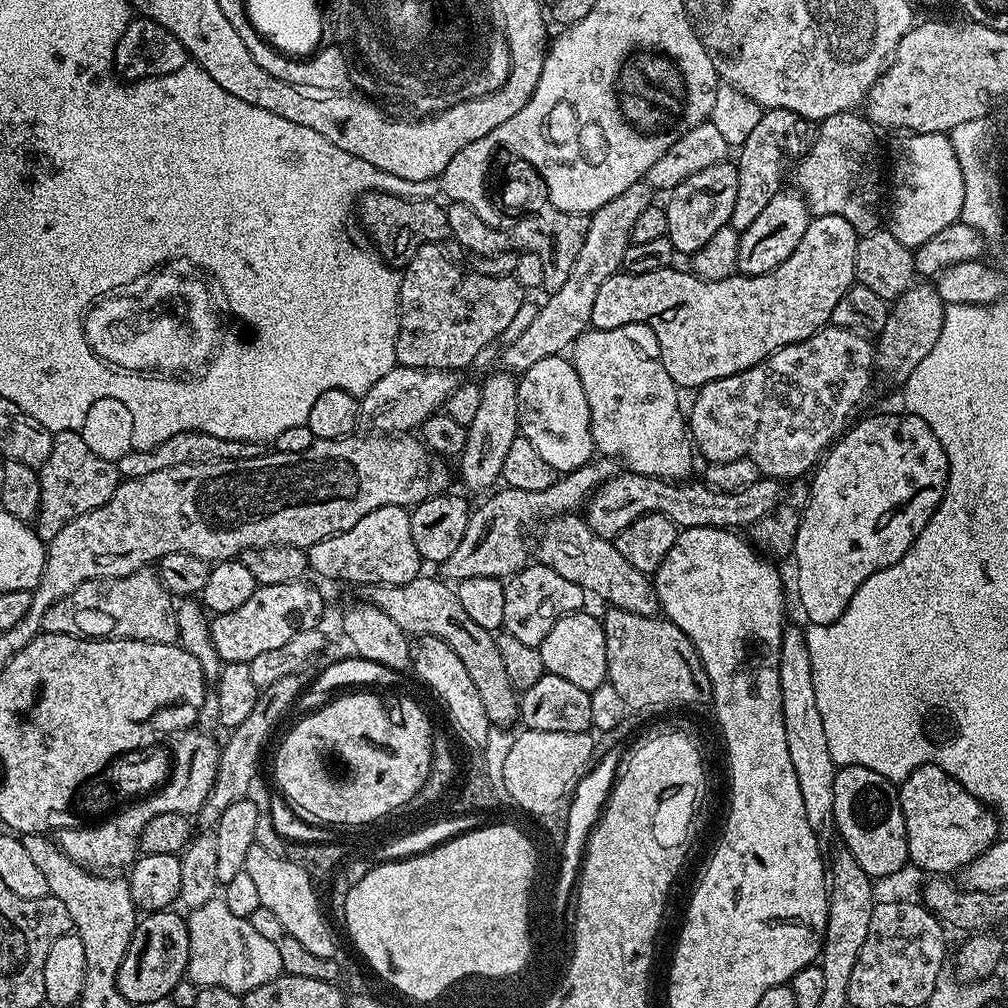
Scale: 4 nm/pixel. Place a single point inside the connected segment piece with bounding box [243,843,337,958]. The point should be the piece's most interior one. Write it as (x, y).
(283, 888)

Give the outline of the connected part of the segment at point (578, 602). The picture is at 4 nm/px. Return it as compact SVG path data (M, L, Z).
M539 562L529 563L527 566L507 577L504 593L506 594L506 607L502 613L504 619L503 631L514 634L525 646L539 648L540 643L550 634L554 622L571 612L581 611L585 607L586 593L582 586L578 586L562 574L550 570L550 566Z

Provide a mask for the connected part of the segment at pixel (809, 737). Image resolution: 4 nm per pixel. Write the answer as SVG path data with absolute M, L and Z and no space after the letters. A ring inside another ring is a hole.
M785 627L780 651L778 678L782 682L782 718L786 722L786 750L790 750L790 763L802 790L802 802L806 806L806 818L818 834L832 832L834 825L834 778L837 764L830 758L830 746L826 746L826 730L822 730L822 714L818 714L818 702L814 702L814 676L810 670L810 650L806 650L806 638L801 629Z

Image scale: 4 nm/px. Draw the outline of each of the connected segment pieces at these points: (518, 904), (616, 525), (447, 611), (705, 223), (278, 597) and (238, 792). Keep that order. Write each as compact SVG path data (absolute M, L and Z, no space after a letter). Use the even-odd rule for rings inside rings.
M493 826L492 832L464 833L431 851L381 863L370 869L360 882L343 893L344 924L356 943L355 951L365 953L366 963L372 960L374 968L380 968L380 976L388 976L385 983L400 984L400 988L404 988L404 992L412 992L412 996L436 996L444 984L456 980L456 976L464 976L464 972L512 972L512 968L520 968L520 964L524 964L524 952L528 952L528 940L524 940L524 888L528 888L528 876L532 876L532 865L528 862L522 834L508 832L508 828L499 826Z
M624 470L611 476L588 497L582 515L587 520L590 530L594 530L594 534L610 541L615 541L616 536L622 534L622 530L626 530L634 522L638 522L638 518L655 512L670 518L670 522L674 522L680 530L685 528L746 530L754 522L766 518L766 514L773 512L782 503L783 496L780 495L783 494L784 488L785 485L781 481L761 478L758 482L754 482L754 486L723 492L714 490L696 478L687 482L677 482Z
M421 574L405 584L376 586L371 589L370 600L387 616L394 618L403 632L442 638L442 642L446 642L446 646L450 646L450 650L462 658L474 687L478 694L482 694L482 706L486 706L489 722L497 729L504 728L507 724L515 725L520 715L518 689L510 682L510 678L506 678L506 666L502 662L502 654L498 654L496 636L482 630L482 626L477 626L467 616L462 602L458 602L455 587L440 580Z
M725 162L698 170L686 178L677 188L671 189L672 196L666 203L668 214L667 238L677 253L691 254L698 251L718 230L729 227L734 212L734 198L738 198L738 174L735 163Z
M303 579L278 582L276 586L259 585L254 594L250 594L250 599L238 606L238 610L230 610L230 614L213 615L209 634L223 663L248 664L258 658L258 654L266 654L266 650L278 650L278 646L286 646L294 634L317 627L324 616L324 596L308 583L307 579Z
M297 674L278 678L278 682L263 689L254 702L254 710L250 710L250 718L246 718L246 722L242 722L227 733L228 741L223 741L220 750L216 781L198 813L198 820L201 820L204 826L216 825L218 818L222 818L222 810L226 810L226 806L245 799L251 793L248 791L256 780L256 767L260 764L260 755L263 754L264 747L267 746L268 739L276 728L276 723L287 714L288 707L292 708L297 703L301 693L305 691L306 684L302 677L303 675Z

